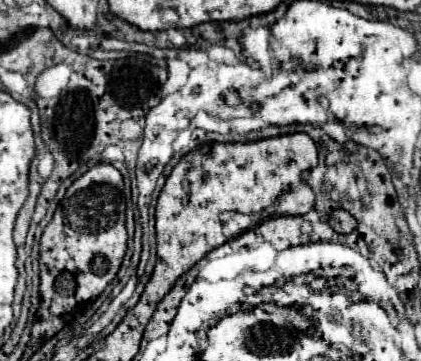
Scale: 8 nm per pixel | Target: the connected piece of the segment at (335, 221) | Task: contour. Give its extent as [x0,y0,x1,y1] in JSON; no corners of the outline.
[330,211,358,233]

